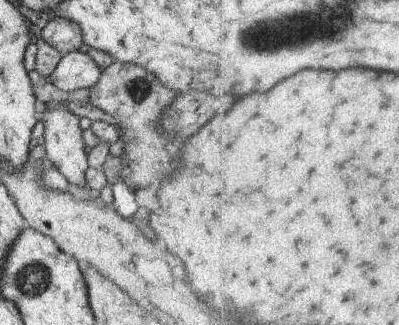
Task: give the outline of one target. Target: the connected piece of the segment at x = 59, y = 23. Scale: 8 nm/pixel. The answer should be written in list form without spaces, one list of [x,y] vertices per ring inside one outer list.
[[[55,16],[45,24],[40,38],[60,54],[77,52],[83,44],[82,33],[77,23],[61,16]]]

